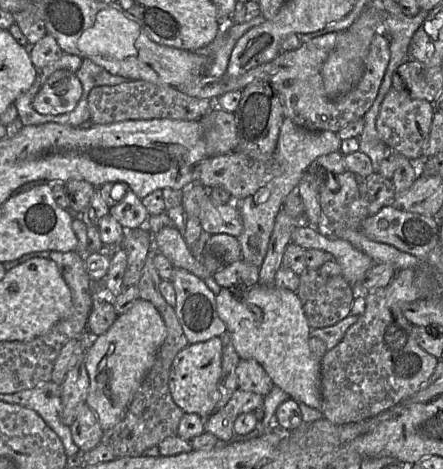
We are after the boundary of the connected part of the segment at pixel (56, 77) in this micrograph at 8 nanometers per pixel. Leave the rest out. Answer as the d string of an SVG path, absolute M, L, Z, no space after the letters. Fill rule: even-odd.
M58 70L42 85L32 106L40 114L61 115L75 109L82 85L74 72Z

